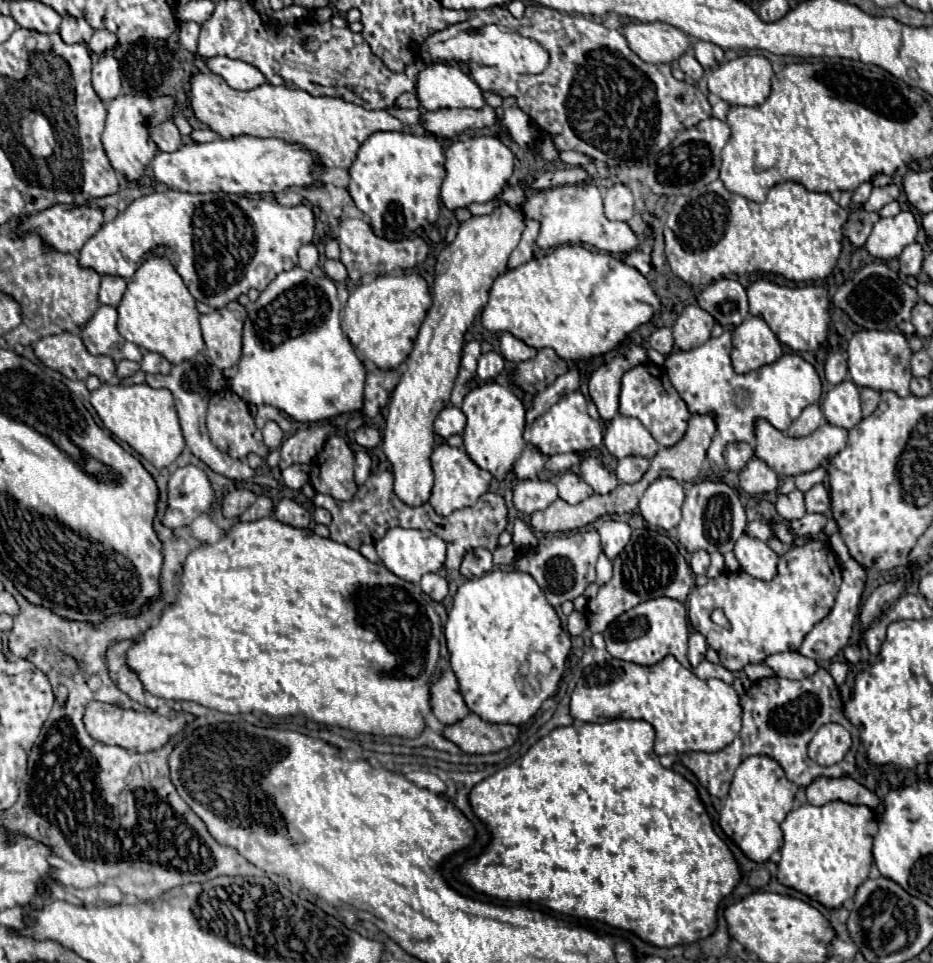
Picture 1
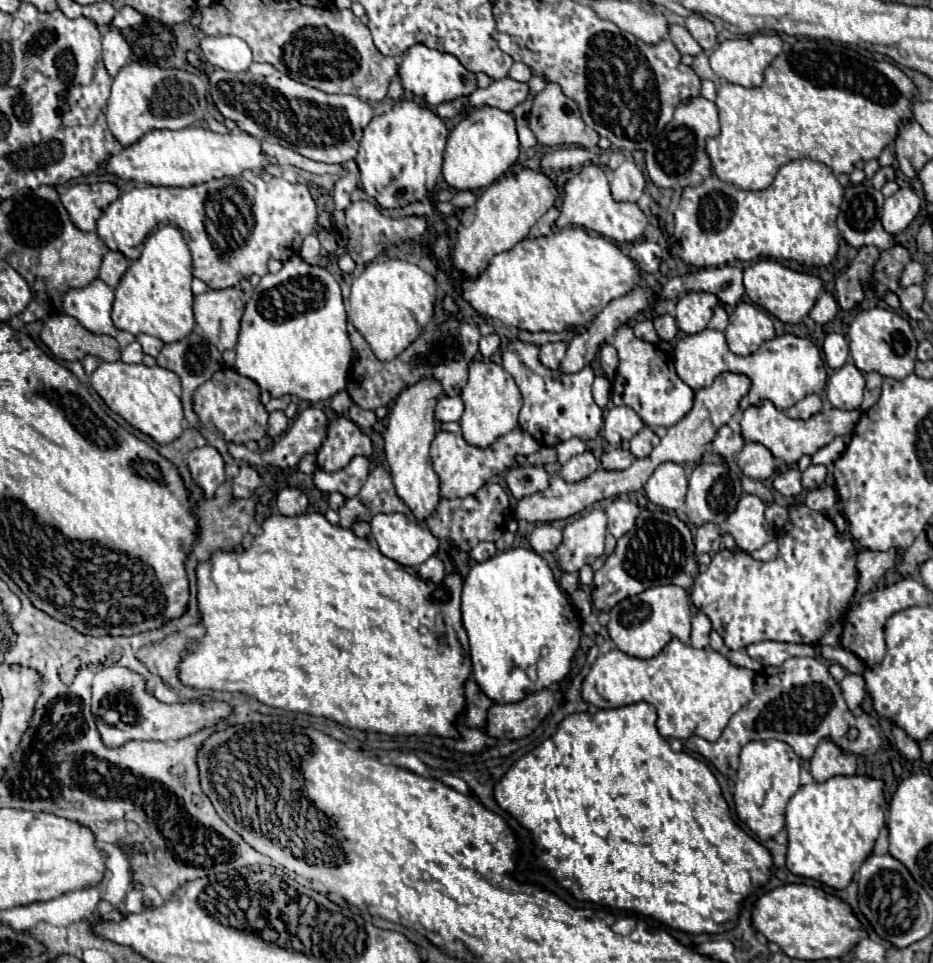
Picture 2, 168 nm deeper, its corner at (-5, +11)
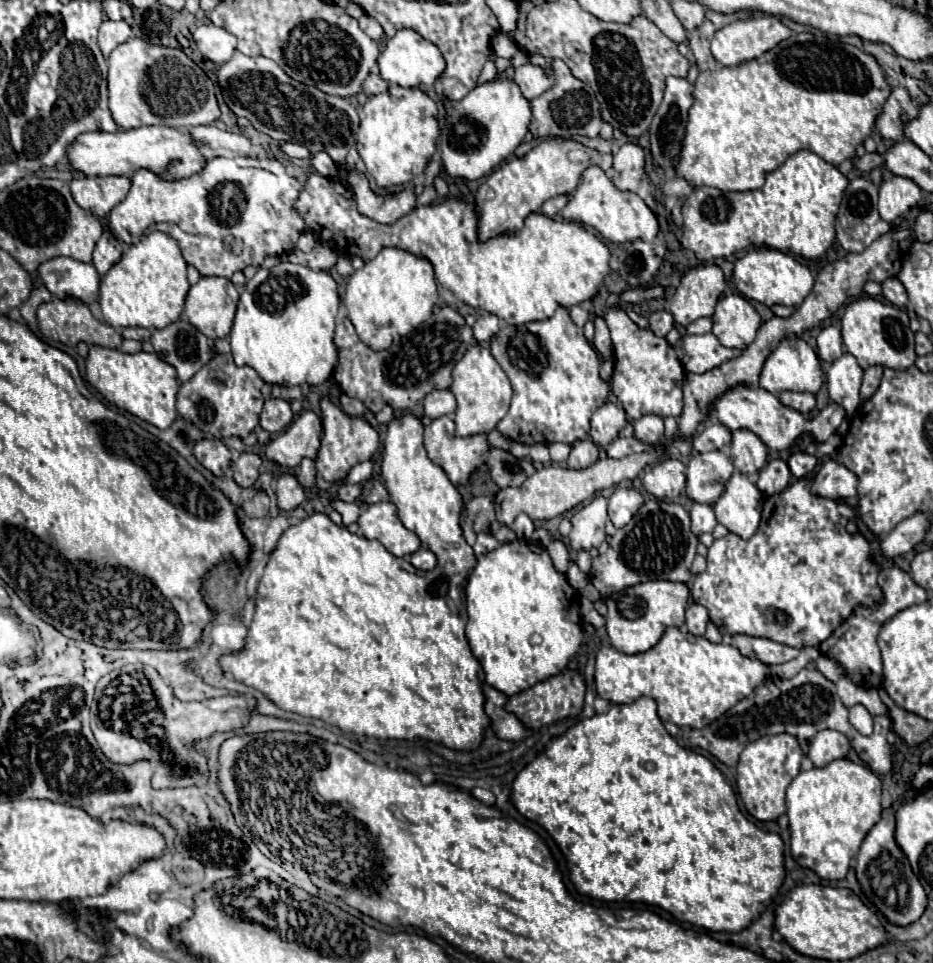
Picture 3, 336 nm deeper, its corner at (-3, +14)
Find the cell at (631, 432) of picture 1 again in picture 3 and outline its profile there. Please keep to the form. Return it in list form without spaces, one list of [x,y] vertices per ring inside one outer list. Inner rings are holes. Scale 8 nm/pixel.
[[[606,402],[592,416],[590,436],[596,444],[606,446],[614,438],[618,438],[618,432],[626,426],[626,422],[628,422],[628,418],[626,418],[626,412],[622,410],[622,406],[614,404],[614,402]]]

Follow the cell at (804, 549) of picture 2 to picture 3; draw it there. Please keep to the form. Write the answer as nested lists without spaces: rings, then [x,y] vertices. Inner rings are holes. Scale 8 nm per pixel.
[[[802,478],[796,480],[792,486],[788,486],[786,490],[782,490],[780,494],[768,496],[764,500],[764,512],[762,512],[762,522],[760,522],[760,530],[756,536],[752,536],[750,540],[742,540],[736,534],[728,534],[726,538],[714,540],[714,544],[708,548],[708,568],[706,572],[694,576],[694,581],[690,592],[696,604],[702,604],[708,614],[710,620],[716,624],[716,628],[726,634],[726,636],[734,636],[734,634],[746,634],[746,636],[762,636],[762,638],[770,638],[774,642],[780,644],[788,644],[792,648],[804,648],[804,646],[818,646],[820,642],[824,642],[850,614],[852,608],[856,604],[864,604],[864,606],[874,606],[880,602],[880,588],[876,584],[876,576],[878,576],[878,566],[870,560],[870,544],[864,536],[856,536],[856,534],[848,534],[846,532],[846,522],[852,518],[852,508],[848,508],[846,504],[828,500],[828,498],[818,498],[810,494],[810,480]]]

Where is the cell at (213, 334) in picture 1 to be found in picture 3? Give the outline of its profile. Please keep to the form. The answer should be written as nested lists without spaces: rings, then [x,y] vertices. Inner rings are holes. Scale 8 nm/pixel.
[[[202,276],[186,296],[184,314],[208,338],[226,338],[232,330],[238,298],[240,294],[228,278]]]

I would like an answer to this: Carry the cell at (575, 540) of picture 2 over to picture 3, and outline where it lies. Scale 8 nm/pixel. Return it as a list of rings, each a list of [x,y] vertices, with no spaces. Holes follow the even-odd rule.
[[[596,496],[588,506],[578,510],[572,518],[572,530],[568,534],[568,546],[574,552],[598,548],[606,540],[604,524],[608,522],[606,498]]]

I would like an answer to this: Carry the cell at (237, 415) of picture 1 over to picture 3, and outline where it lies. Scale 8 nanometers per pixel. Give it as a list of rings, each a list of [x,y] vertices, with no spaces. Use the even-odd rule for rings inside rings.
[[[216,354],[194,378],[184,382],[178,390],[178,412],[192,420],[202,432],[228,438],[238,436],[246,438],[250,432],[258,428],[264,396],[262,396],[264,380],[248,366],[236,366],[232,354]]]

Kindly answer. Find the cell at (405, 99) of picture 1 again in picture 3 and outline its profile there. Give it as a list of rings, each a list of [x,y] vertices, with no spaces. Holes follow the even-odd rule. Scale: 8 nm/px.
[[[370,74],[364,82],[364,94],[366,96],[374,96],[374,94],[382,94],[390,88],[390,84],[386,80],[380,78],[380,74]]]

